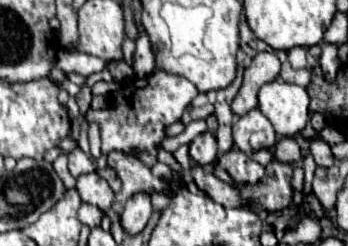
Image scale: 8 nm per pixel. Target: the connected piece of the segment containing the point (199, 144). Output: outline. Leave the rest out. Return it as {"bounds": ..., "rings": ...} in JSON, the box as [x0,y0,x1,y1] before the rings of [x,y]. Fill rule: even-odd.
{"bounds":[190,132,216,166],"rings":[[[204,132],[190,142],[190,156],[200,166],[212,164],[216,160],[216,138],[212,132]]]}

